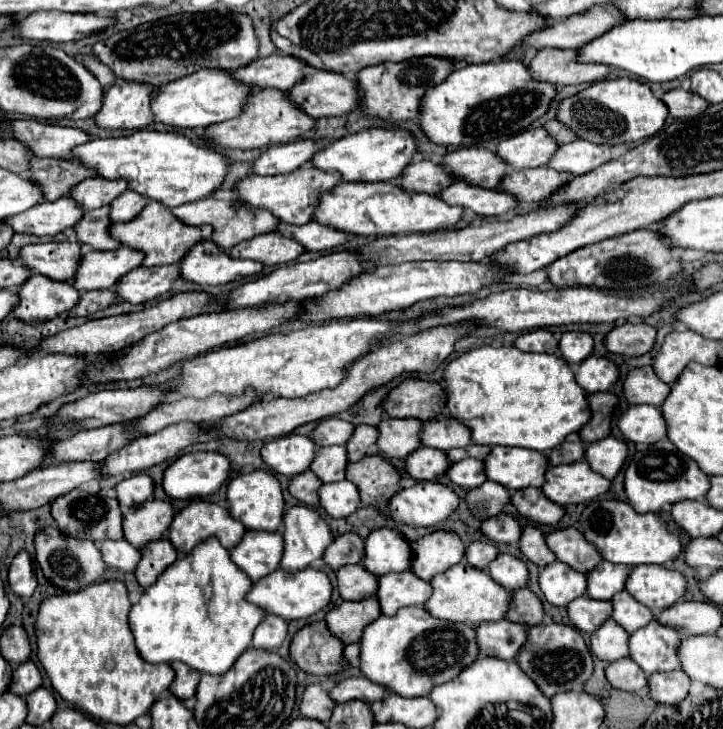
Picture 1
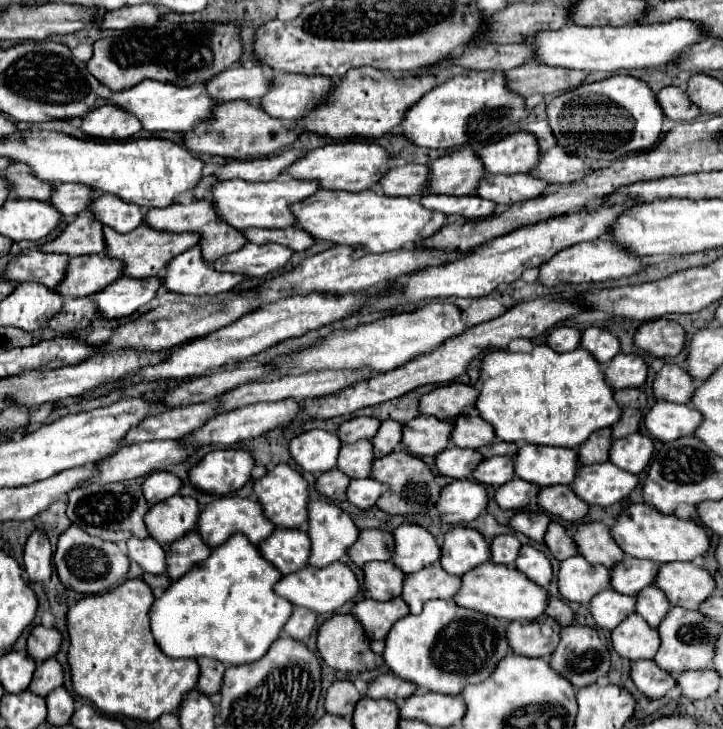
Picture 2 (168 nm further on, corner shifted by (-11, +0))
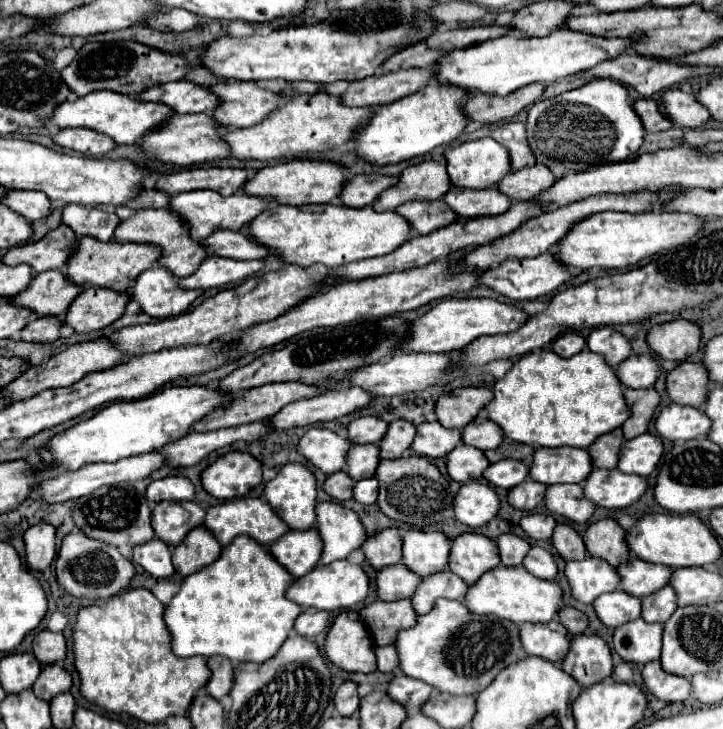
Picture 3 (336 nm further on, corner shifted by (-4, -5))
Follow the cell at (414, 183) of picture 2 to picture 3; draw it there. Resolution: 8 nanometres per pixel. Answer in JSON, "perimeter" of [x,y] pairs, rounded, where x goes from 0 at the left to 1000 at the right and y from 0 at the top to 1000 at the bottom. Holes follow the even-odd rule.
{"perimeter":[[[497,239],[480,247],[472,277],[485,285],[505,285],[513,283],[533,261],[549,252],[552,244],[546,241],[527,241],[527,239]]]}

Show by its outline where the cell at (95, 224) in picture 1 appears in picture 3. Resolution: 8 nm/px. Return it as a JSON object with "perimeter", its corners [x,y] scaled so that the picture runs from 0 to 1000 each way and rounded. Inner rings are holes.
{"perimeter":[[[84,307],[54,332],[15,340],[4,351],[4,359],[12,365],[24,365],[35,359],[46,365],[48,373],[90,370],[90,357],[95,357],[95,346],[101,346],[101,335],[107,335],[107,324],[101,324],[98,313],[90,313],[90,307]]]}

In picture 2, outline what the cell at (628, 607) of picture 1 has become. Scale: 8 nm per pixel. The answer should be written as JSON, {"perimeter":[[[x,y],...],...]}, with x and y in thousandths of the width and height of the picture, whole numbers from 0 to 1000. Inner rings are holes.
{"perimeter":[[[905,802],[893,805],[891,811],[885,811],[885,816],[880,822],[882,822],[880,841],[888,844],[893,849],[893,855],[899,860],[905,860],[905,863],[913,857],[913,852],[921,846],[921,841],[929,833],[927,824],[924,824],[924,819],[918,816],[918,811],[910,808],[910,805],[905,805]]]}

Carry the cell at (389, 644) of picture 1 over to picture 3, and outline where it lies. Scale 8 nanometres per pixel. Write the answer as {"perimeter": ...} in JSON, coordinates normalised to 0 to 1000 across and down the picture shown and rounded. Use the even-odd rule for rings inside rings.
{"perimeter":[[[610,820],[593,842],[577,848],[574,859],[549,867],[546,889],[557,925],[627,955],[660,952],[674,944],[696,916],[726,900],[715,867],[715,856],[704,850],[651,842],[638,826]]]}

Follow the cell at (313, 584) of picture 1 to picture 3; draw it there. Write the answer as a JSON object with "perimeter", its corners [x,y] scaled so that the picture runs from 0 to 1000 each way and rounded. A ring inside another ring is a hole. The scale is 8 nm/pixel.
{"perimeter":[[[466,768],[452,776],[444,776],[444,774],[436,776],[427,787],[408,796],[400,804],[394,818],[419,834],[463,840],[463,837],[474,837],[474,834],[483,834],[483,831],[505,823],[508,815],[510,815],[510,796],[508,796],[508,787],[502,785],[502,779],[494,774],[483,774],[480,768]]]}

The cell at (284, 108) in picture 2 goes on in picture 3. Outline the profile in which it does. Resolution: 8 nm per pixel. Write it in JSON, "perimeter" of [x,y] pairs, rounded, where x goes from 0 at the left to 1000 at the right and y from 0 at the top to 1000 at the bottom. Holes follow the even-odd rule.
{"perimeter":[[[308,112],[292,123],[308,137],[308,143],[292,156],[303,170],[320,178],[358,170],[372,154],[383,151],[386,137],[391,134],[389,126],[358,121],[353,112]]]}

